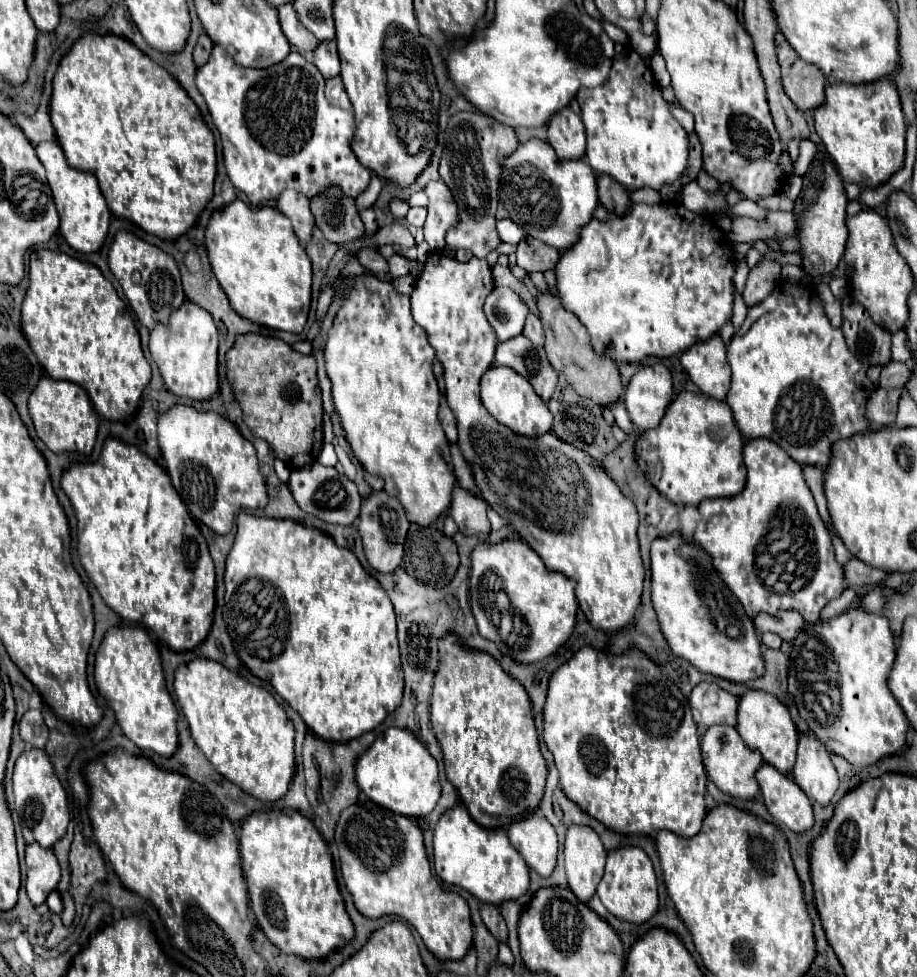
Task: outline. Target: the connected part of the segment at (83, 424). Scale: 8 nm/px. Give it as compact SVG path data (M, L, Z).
M42 377L38 381L38 387L34 389L34 395L30 395L28 407L38 437L46 443L46 447L50 447L50 451L80 451L86 455L92 451L100 419L92 407L88 393L82 387L78 387L78 383Z

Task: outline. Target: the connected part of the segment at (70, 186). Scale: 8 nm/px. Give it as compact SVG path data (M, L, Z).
M46 141L36 145L36 153L48 175L48 185L52 189L52 197L60 215L60 233L64 235L68 245L78 251L84 253L98 251L104 243L104 237L108 233L108 221L110 221L110 209L106 205L104 195L100 193L98 179L94 179L94 175L90 173L70 167L66 163L64 151L56 141Z

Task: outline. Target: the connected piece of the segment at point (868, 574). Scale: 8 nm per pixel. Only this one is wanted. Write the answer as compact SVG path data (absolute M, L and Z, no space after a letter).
M852 557L846 565L844 565L844 579L850 585L870 585L870 583L882 583L888 579L890 573L882 571L882 569L874 569L874 567L866 567L860 559Z

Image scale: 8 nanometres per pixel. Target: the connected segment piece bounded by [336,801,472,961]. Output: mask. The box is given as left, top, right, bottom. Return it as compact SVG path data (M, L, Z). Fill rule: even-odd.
M358 801L346 807L338 819L336 845L340 849L342 877L356 909L370 919L398 915L422 937L428 951L446 961L462 959L472 945L472 921L466 901L444 891L432 877L418 825L398 813L382 809L372 801Z

